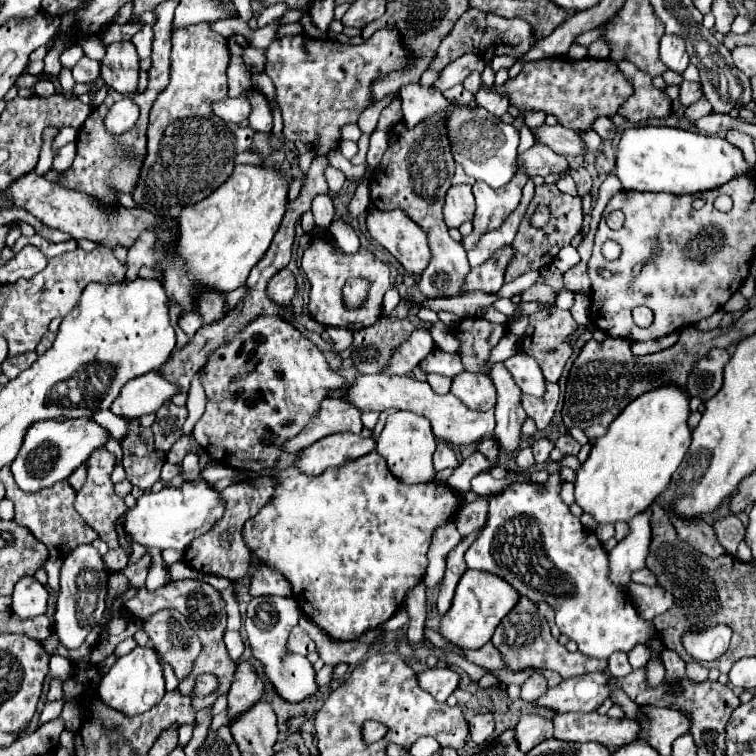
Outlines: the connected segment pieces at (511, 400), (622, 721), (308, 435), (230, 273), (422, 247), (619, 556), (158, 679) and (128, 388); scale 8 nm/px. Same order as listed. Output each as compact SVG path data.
M494 364L490 374L496 386L496 438L500 448L508 454L516 454L522 442L522 424L528 418L520 404L520 390L502 364Z
M598 712L590 714L556 714L554 736L568 742L600 742L616 750L640 738L640 724L630 718L610 718Z
M332 396L332 398L326 398L326 402L322 402L322 414L314 418L314 422L310 422L310 426L306 426L306 430L298 434L294 442L286 442L286 450L302 450L314 444L318 438L338 434L338 432L372 436L372 430L362 426L360 410L346 398Z
M240 164L234 168L234 174L218 188L210 198L204 198L202 202L194 206L186 206L182 214L176 218L180 224L180 236L176 242L176 256L168 256L164 252L154 250L156 238L152 230L146 230L136 244L128 252L128 272L126 280L138 278L138 268L148 266L148 268L158 268L164 276L164 288L168 292L168 298L176 300L182 304L186 310L192 308L192 288L196 284L200 286L212 286L222 292L236 290L242 286L250 274L250 270L256 266L256 262L262 260L266 250L270 248L270 242L284 218L286 212L286 194L288 194L290 182L286 178L286 172L280 168L266 168L266 166L250 166L250 164Z
M368 210L368 234L384 246L408 274L422 274L430 260L430 248L424 230L406 218L402 210Z
M644 510L628 520L628 534L624 540L616 544L616 548L608 554L610 558L610 578L618 588L626 588L630 582L630 574L642 566L646 566L650 542L652 542L652 526L650 512Z
M138 646L130 654L120 656L116 660L116 664L110 668L110 672L106 676L102 676L102 680L98 684L100 702L106 704L108 708L122 712L124 716L138 716L138 714L150 710L152 706L156 706L162 700L164 692L166 692L166 688L164 688L162 668L156 660L156 652L148 646Z
M154 370L126 384L120 396L112 402L110 412L116 416L122 414L126 418L138 418L150 412L158 412L158 408L164 402L172 400L172 396L178 392L182 392L178 384L166 380L160 370Z

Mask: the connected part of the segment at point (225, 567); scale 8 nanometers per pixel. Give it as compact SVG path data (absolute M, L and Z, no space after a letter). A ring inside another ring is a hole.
M256 476L250 482L242 484L232 484L222 490L222 498L226 498L226 512L224 518L202 538L196 538L190 544L190 550L184 552L184 562L190 564L194 570L204 572L204 574L214 574L214 576L224 576L228 580L244 580L246 576L252 574L252 556L246 550L246 544L242 542L242 526L248 518L256 516L270 500L274 490L278 488L278 478L276 476Z

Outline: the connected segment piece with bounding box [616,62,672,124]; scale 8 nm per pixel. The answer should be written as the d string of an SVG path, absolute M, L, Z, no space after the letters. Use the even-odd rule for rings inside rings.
M616 62L616 64L634 86L634 94L624 102L620 110L622 116L626 116L632 124L642 124L672 114L672 100L666 96L664 90L658 90L652 84L650 74L644 74L630 62Z

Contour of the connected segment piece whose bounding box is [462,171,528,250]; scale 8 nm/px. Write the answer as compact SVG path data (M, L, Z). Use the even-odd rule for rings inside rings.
M519 171L516 176L502 188L490 188L486 182L476 182L472 186L476 196L476 214L474 214L474 230L472 234L462 238L464 250L472 250L476 242L484 236L488 230L496 230L502 226L502 222L516 210L522 198L522 188L528 182L526 174Z

